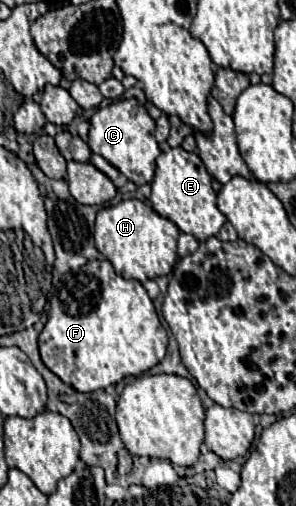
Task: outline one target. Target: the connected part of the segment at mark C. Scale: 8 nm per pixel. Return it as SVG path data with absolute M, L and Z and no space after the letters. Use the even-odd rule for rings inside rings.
M121 98L119 102L99 108L91 116L89 126L91 128L89 128L87 142L95 154L101 154L107 162L111 162L115 168L119 168L131 182L135 182L135 184L151 182L153 172L155 172L155 158L161 154L161 150L153 136L155 120L147 114L145 106L137 98ZM129 100L133 100L133 114L131 114Z

